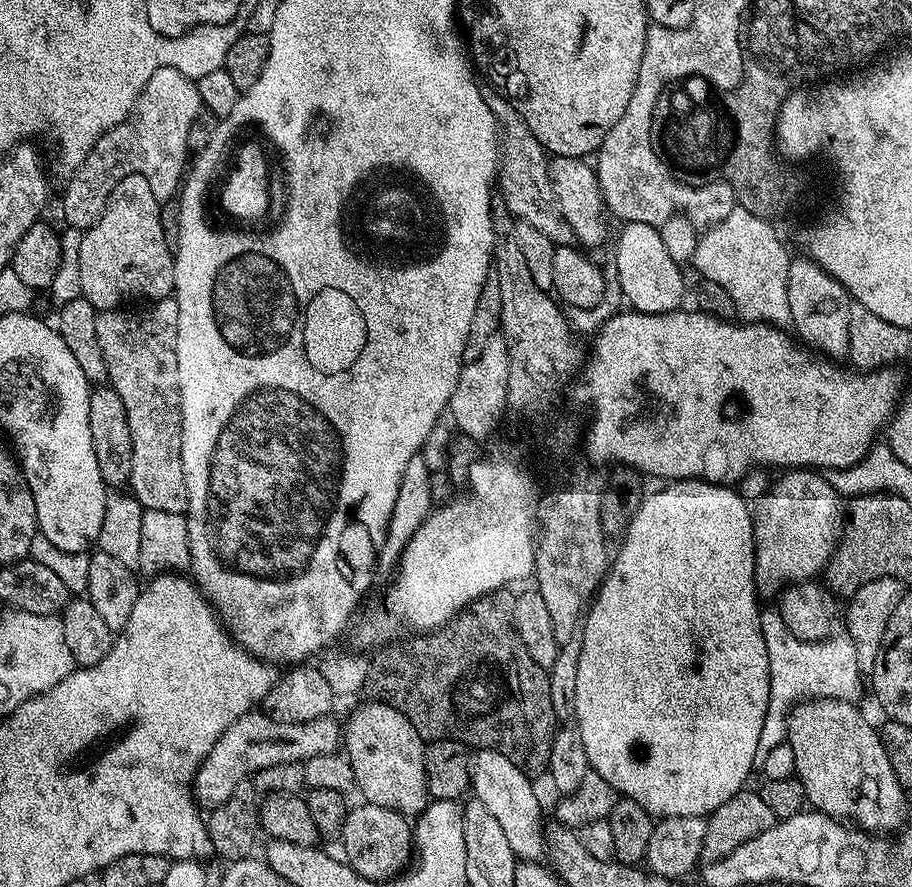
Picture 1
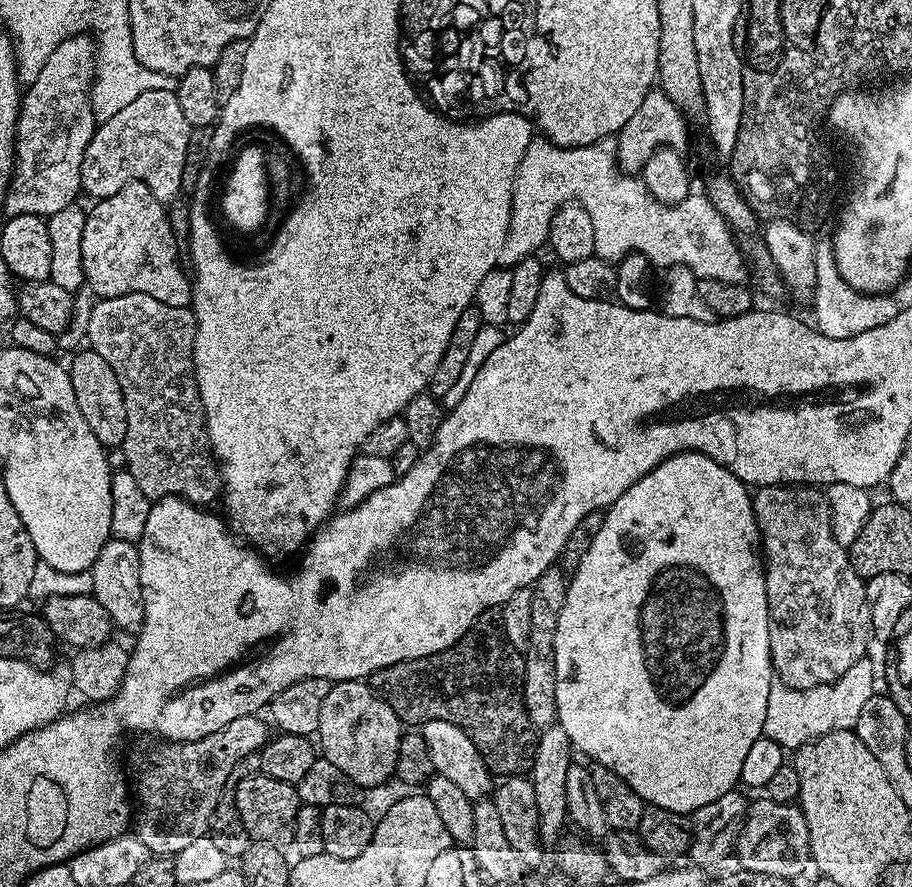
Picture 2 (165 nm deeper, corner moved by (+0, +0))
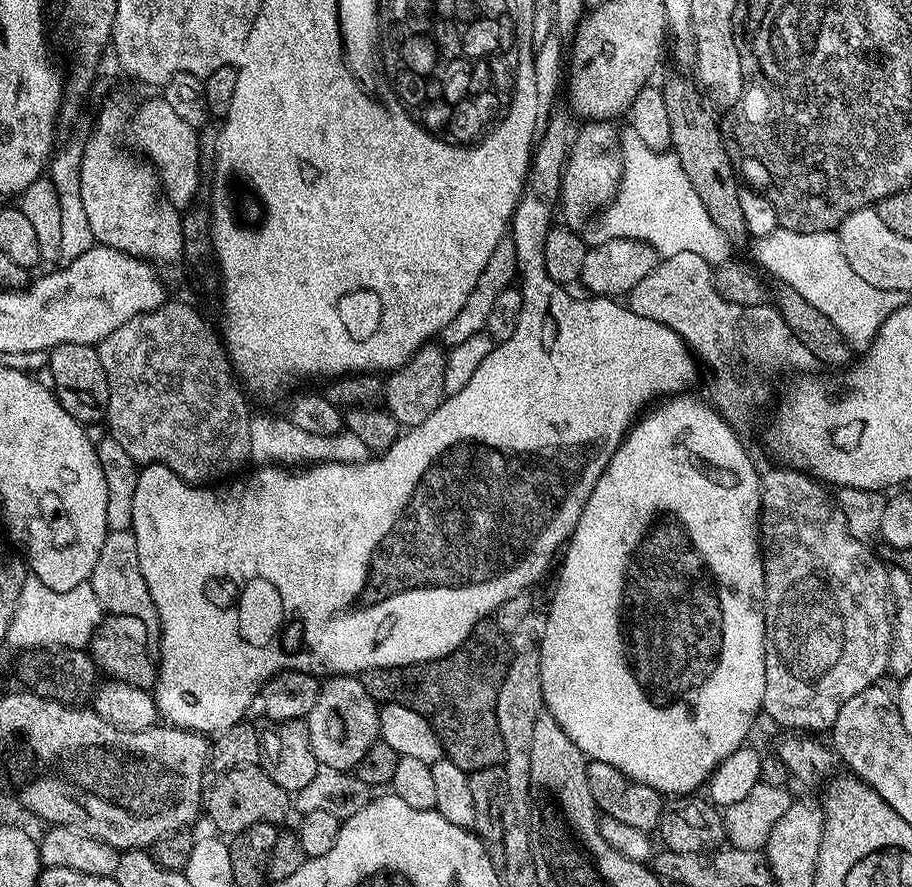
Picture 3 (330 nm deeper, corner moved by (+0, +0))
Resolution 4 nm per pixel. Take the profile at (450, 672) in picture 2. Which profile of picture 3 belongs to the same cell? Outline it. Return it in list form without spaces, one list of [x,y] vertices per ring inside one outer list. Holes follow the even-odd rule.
[[[486,619],[474,626],[462,646],[447,652],[442,658],[406,666],[371,668],[359,673],[358,678],[373,700],[407,706],[422,714],[422,718],[426,718],[438,734],[444,756],[452,760],[454,766],[471,774],[483,768],[497,767],[504,759],[496,703],[502,678],[506,678],[509,659],[508,638],[502,637],[491,619]]]

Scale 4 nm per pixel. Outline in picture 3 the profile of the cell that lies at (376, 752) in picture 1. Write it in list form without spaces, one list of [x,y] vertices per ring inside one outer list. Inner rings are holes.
[[[333,676],[325,679],[320,686],[318,702],[314,702],[314,710],[310,710],[306,719],[310,730],[310,746],[314,746],[316,761],[326,768],[343,772],[355,769],[366,752],[380,740],[380,710],[377,701],[366,694],[366,686],[362,686],[356,676]]]

